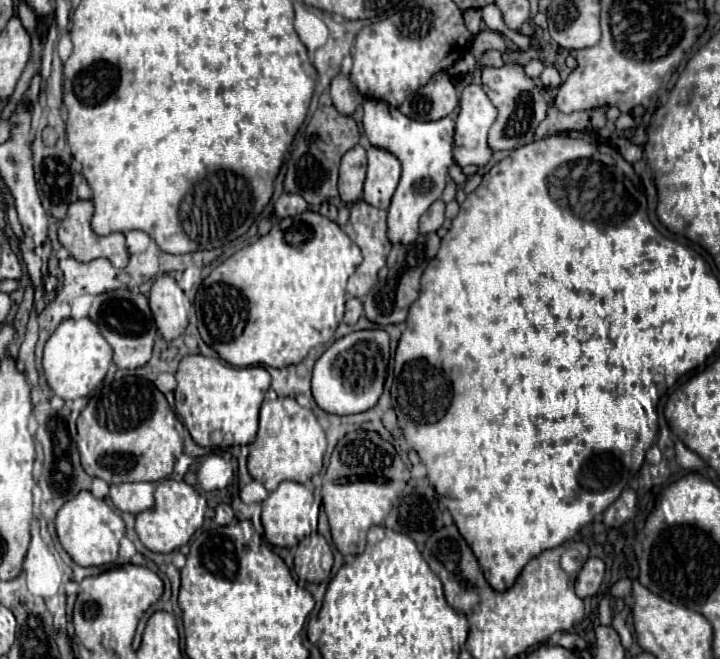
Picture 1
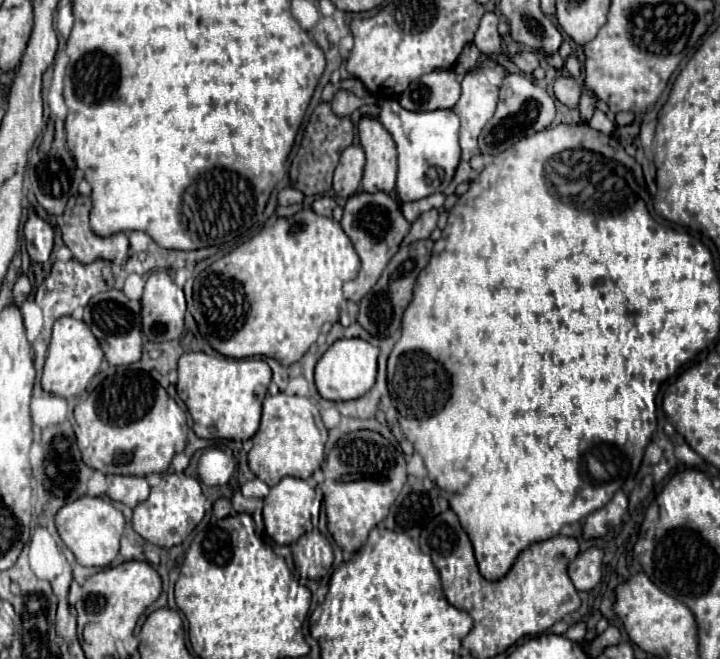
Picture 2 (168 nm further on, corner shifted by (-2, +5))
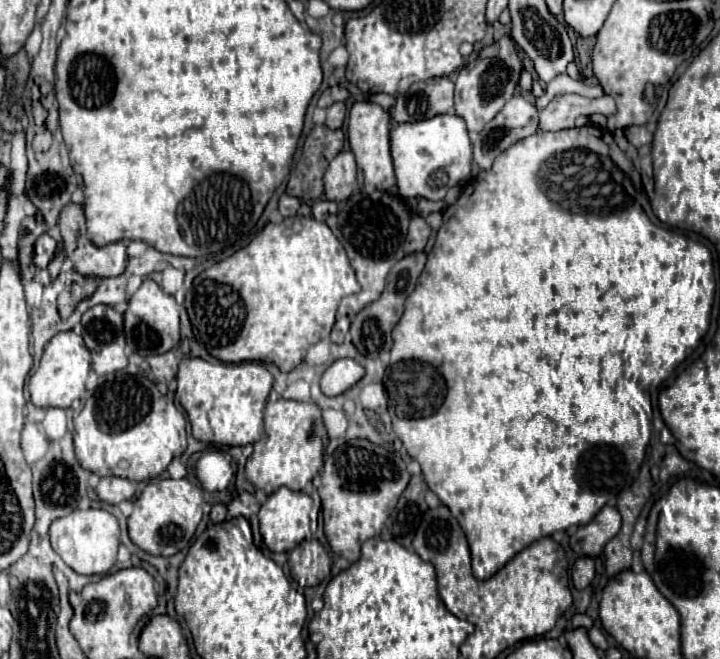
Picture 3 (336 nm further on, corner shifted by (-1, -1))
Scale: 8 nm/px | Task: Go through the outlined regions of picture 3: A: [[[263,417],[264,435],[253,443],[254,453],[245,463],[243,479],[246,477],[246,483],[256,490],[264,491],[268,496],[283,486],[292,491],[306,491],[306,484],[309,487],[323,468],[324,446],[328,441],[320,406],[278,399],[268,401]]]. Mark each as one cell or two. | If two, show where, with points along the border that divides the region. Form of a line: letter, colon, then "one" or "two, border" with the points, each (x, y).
A: one

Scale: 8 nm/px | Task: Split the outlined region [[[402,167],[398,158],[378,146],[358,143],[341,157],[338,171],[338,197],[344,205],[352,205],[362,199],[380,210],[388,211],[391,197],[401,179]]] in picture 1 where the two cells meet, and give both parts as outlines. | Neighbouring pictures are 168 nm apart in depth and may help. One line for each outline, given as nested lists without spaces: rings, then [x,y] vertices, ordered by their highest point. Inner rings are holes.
[[[358,143],[341,157],[338,171],[338,197],[344,205],[352,205],[362,199],[367,172],[366,146]]]
[[[370,144],[366,146],[366,163],[362,200],[388,211],[391,197],[401,179],[401,163],[391,152]]]

